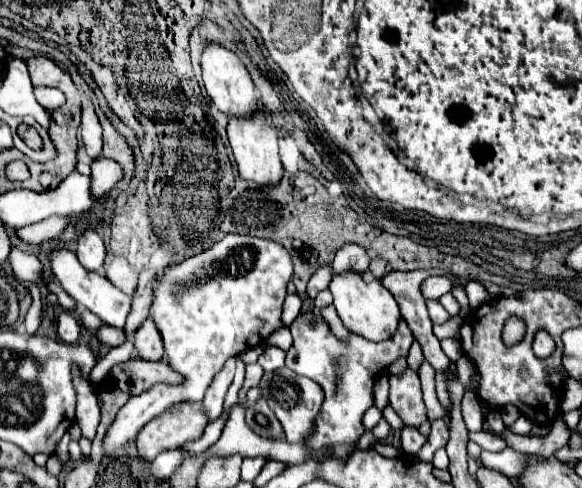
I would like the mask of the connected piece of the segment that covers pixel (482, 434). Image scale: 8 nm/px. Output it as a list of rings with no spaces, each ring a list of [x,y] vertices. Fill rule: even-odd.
[[[478,431],[478,433],[470,435],[470,439],[474,443],[478,443],[482,449],[488,449],[488,451],[502,451],[506,447],[502,437],[494,435],[494,433],[488,433],[488,431]]]

